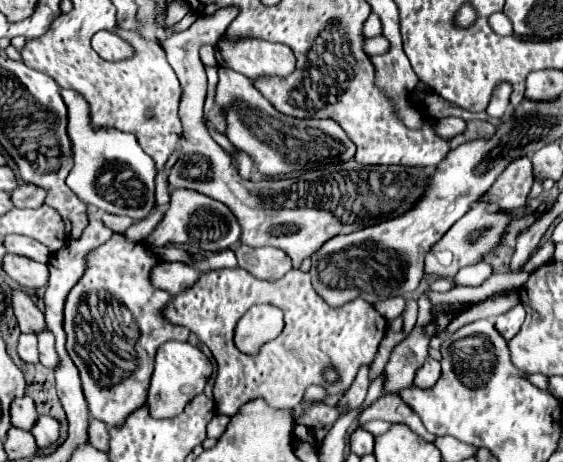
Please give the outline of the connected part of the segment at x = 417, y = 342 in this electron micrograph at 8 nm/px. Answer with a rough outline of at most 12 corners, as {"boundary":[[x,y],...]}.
{"boundary":[[418,300],[414,330],[394,346],[384,368],[386,390],[412,386],[428,358],[432,302]]}

